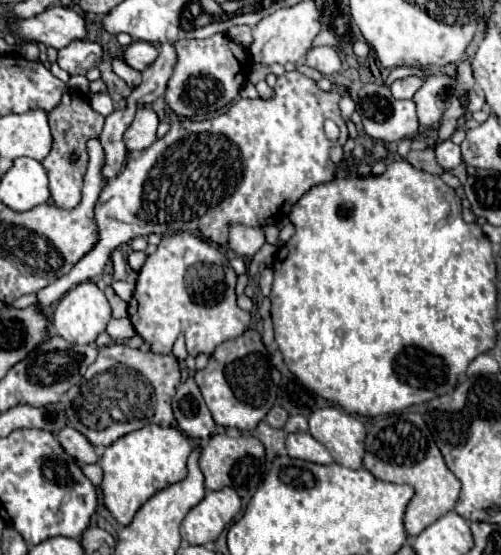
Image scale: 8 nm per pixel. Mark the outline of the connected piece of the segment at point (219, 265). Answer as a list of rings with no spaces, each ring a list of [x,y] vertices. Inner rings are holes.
[[[189,232],[165,236],[139,270],[129,318],[137,334],[157,354],[171,354],[179,336],[185,338],[189,356],[211,354],[221,340],[239,336],[251,324],[251,314],[237,306],[235,282],[237,274],[215,246]],[[135,298],[139,304],[137,312]]]

